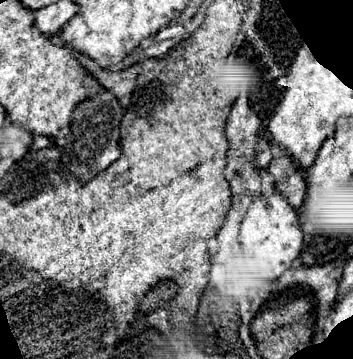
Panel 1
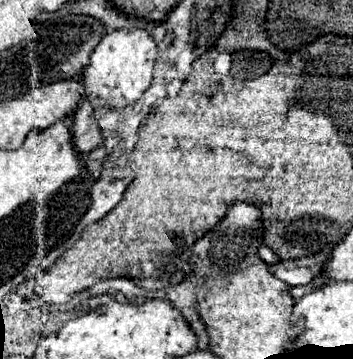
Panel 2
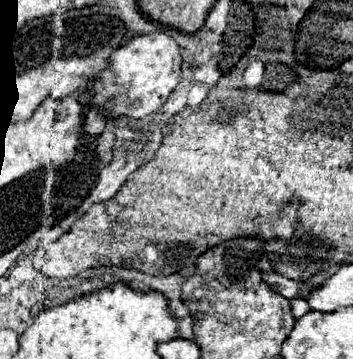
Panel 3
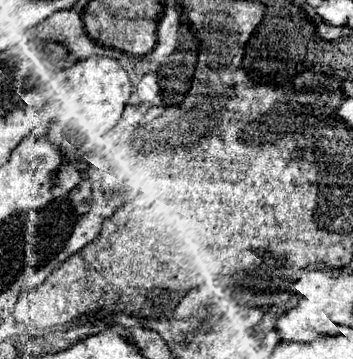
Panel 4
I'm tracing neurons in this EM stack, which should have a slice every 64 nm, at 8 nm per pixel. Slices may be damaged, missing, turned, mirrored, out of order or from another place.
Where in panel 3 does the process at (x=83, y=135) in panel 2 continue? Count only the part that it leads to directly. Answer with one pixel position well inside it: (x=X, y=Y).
(x=94, y=125)

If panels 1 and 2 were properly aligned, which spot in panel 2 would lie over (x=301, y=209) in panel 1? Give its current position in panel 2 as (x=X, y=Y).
(x=88, y=69)

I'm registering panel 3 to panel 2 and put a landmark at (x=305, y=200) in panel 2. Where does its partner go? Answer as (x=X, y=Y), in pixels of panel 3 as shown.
(x=320, y=219)

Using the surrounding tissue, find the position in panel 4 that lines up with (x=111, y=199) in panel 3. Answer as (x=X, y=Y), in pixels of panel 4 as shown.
(x=94, y=243)

